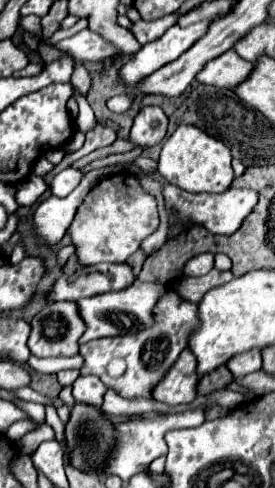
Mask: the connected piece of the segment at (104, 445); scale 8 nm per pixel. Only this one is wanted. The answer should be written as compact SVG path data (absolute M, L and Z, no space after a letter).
M74 404L72 416L66 424L66 446L70 462L86 472L94 462L102 464L114 444L114 424L88 404Z

